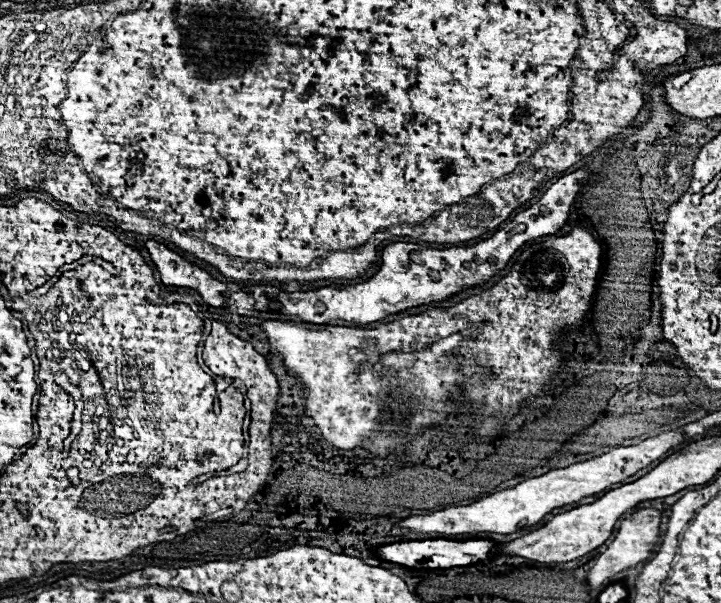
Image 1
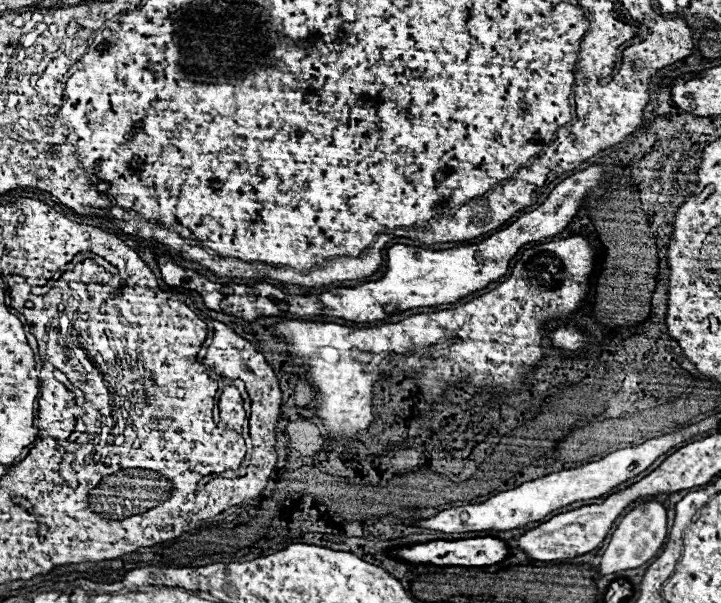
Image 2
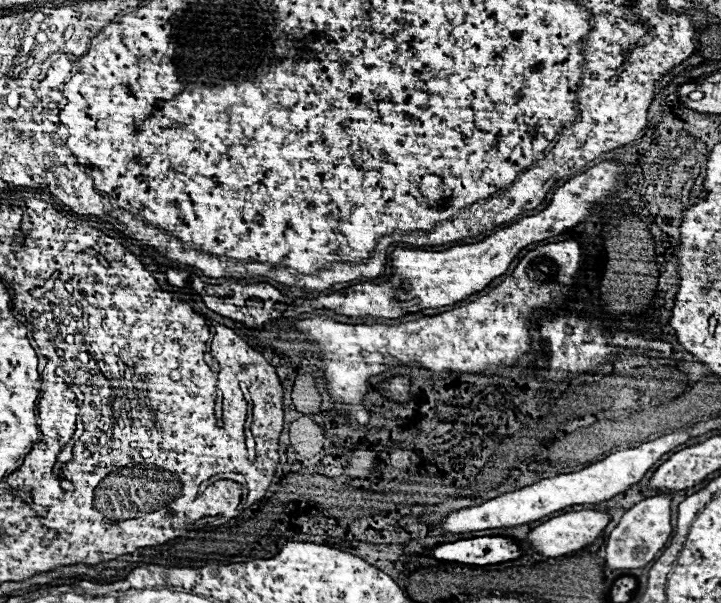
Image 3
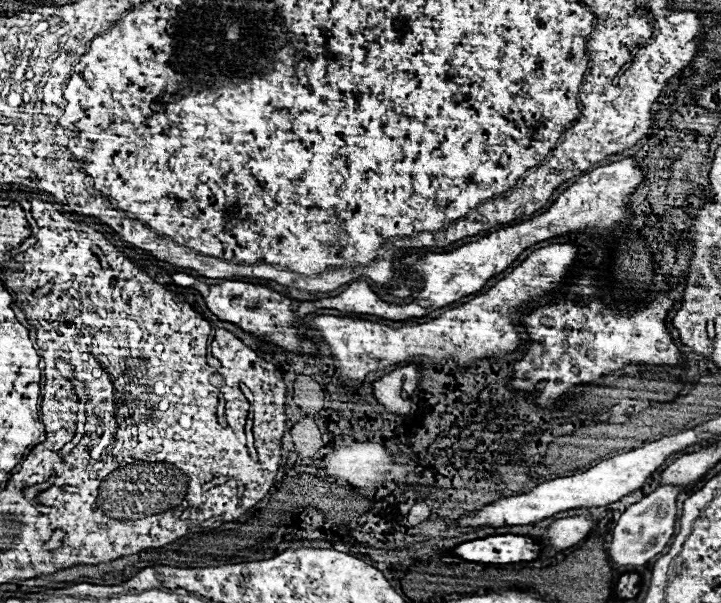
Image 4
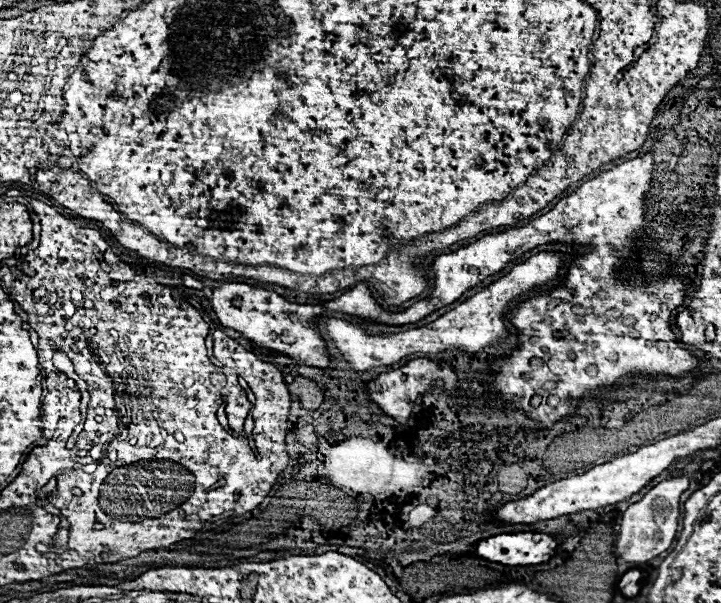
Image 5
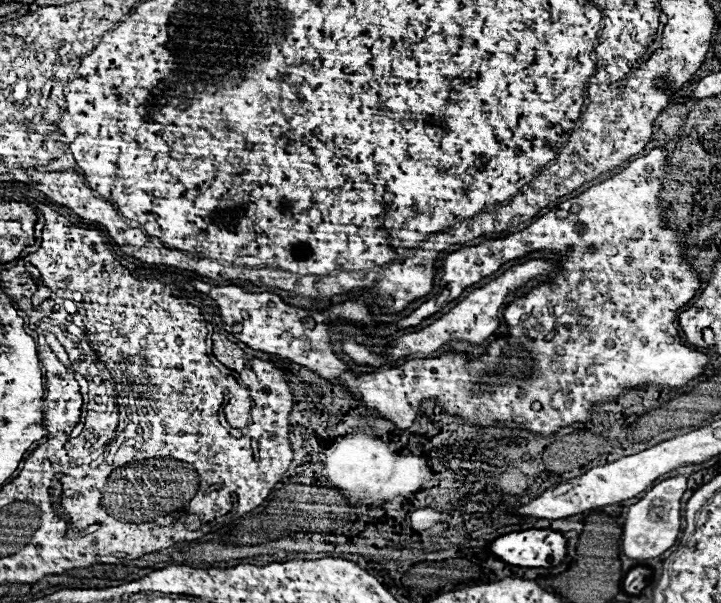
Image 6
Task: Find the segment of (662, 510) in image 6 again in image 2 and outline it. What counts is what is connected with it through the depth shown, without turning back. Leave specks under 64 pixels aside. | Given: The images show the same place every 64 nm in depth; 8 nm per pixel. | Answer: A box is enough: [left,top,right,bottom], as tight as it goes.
[596,500,666,580]

